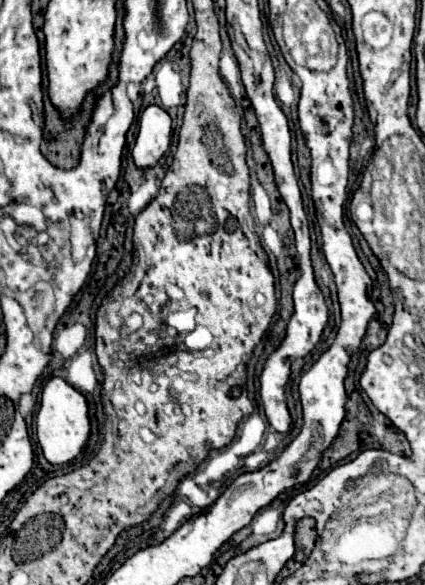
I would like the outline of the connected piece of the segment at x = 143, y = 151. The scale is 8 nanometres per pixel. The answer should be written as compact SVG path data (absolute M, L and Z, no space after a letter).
M147 106L139 118L139 134L133 148L133 160L139 168L153 166L169 148L171 118L159 106Z

